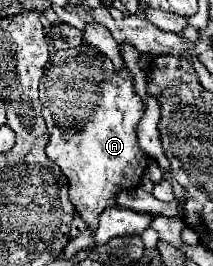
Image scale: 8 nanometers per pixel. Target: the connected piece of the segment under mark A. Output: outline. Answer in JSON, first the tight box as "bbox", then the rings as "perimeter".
{"bbox":[40,44,148,234],"perimeter":[[[90,44],[60,50],[44,68],[40,104],[50,132],[46,154],[68,178],[70,202],[94,234],[98,216],[106,208],[116,206],[118,192],[140,184],[148,164],[136,138],[144,106],[134,94],[132,74],[130,70],[116,74],[112,62],[104,54],[96,54],[96,48]]]}

